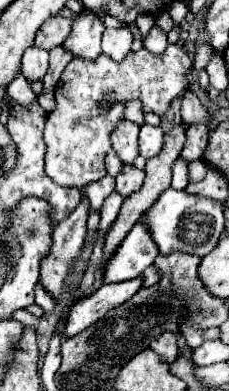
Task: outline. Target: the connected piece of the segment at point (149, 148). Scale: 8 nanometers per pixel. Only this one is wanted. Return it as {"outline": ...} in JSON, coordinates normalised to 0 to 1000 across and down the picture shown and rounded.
{"outline":[[[633,315],[607,340],[607,396],[633,407],[694,396],[694,386],[712,381],[712,345],[721,340],[703,325],[659,325]]]}

